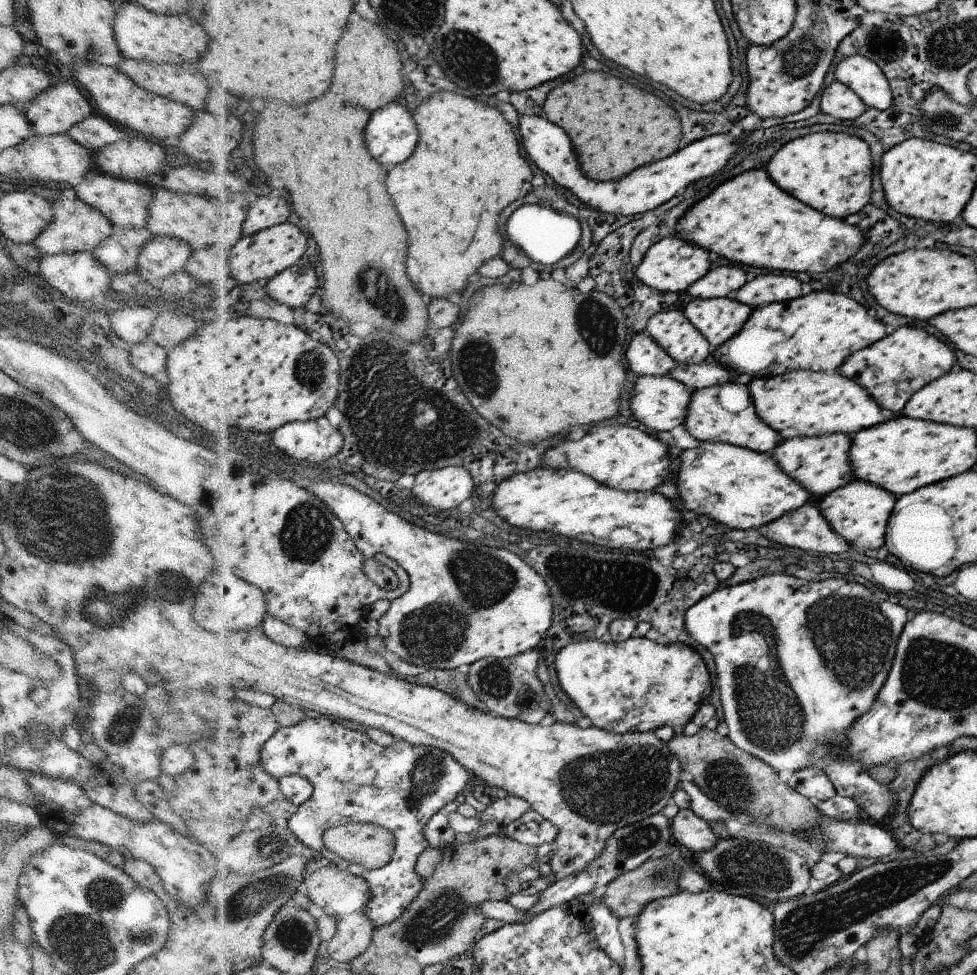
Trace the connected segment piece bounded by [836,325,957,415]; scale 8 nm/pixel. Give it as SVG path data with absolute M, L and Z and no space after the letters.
M914 326L898 327L892 334L852 354L836 372L862 384L882 409L900 415L921 388L956 368L956 355L936 336Z

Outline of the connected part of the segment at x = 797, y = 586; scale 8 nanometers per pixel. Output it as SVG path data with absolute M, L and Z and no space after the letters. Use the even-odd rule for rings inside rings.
M776 573L761 576L756 580L743 582L735 585L722 586L717 588L712 594L705 596L700 602L691 606L685 614L685 629L696 642L706 646L714 655L716 670L718 673L718 688L722 703L722 712L728 726L729 739L741 748L744 752L763 760L777 771L804 769L808 766L816 766L828 775L832 781L836 792L841 797L853 798L860 805L864 814L864 819L876 822L888 822L895 810L896 799L890 792L889 785L876 782L868 775L870 767L858 763L857 761L841 762L841 752L847 751L843 748L845 740L848 738L848 730L856 722L860 715L864 715L876 702L877 694L894 660L897 642L900 638L904 624L906 624L906 610L902 606L892 606L888 601L880 600L876 602L876 596L866 588L856 582L846 581L842 576L834 579L806 581L785 573Z

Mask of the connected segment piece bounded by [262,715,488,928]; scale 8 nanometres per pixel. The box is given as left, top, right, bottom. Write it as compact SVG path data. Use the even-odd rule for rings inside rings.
M316 715L311 716L308 720L301 722L299 725L293 727L282 727L279 732L276 733L264 746L264 750L262 752L262 760L264 760L264 769L266 772L270 773L273 777L281 779L282 777L289 777L290 775L300 775L306 777L308 780L312 781L312 784L315 786L314 796L308 801L305 802L301 807L299 807L298 812L288 820L288 826L300 837L302 843L307 845L314 850L320 852L324 857L326 857L331 864L339 866L342 870L348 871L349 873L356 874L360 869L360 866L355 865L354 863L350 863L343 858L340 858L335 852L332 852L324 842L323 838L325 837L326 831L328 829L347 825L352 822L354 823L374 823L387 829L390 829L397 836L397 849L392 859L392 862L388 866L385 866L381 869L368 869L362 870L360 874L369 882L371 888L371 899L367 906L368 916L373 920L376 928L385 927L386 925L392 924L396 922L396 920L400 919L401 916L408 910L408 907L422 894L422 891L425 889L427 885L427 878L419 875L417 866L420 860L420 857L426 850L431 847L431 842L428 840L426 834L426 827L430 824L432 818L434 818L438 813L442 812L442 808L446 808L450 802L454 802L457 800L458 796L466 790L466 786L470 784L472 788L476 788L474 792L481 794L482 796L487 795L488 789L486 790L486 785L483 784L482 781L477 779L473 772L470 772L462 762L460 762L455 756L452 756L449 752L446 752L442 749L435 749L430 747L417 747L413 745L411 742L400 740L394 742L394 744L390 747L380 746L376 742L372 741L372 738L366 733L360 732L358 730L354 730L354 728L346 728L344 724L338 724L338 722L334 722L333 718L327 717L323 715L322 717L318 717Z

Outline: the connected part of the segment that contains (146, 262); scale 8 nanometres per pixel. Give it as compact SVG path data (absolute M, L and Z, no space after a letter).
M152 236L138 255L136 271L153 285L171 274L184 270L193 250L190 244L178 237Z

